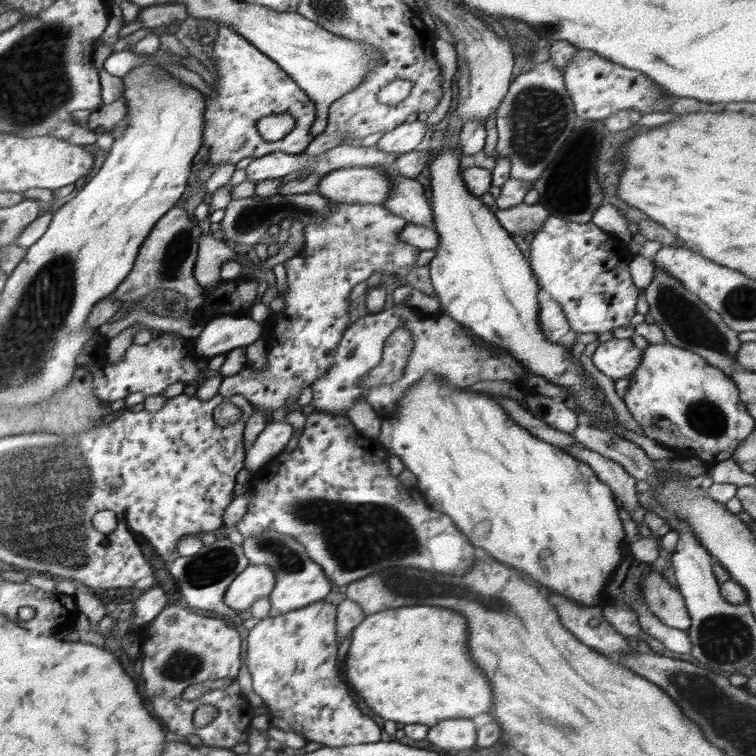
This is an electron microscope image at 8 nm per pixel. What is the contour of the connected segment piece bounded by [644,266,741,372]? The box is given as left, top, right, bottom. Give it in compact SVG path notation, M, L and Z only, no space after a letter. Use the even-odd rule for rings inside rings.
M654 266L654 277L644 289L644 300L649 304L649 315L662 329L667 343L694 352L711 366L726 372L736 365L741 342L736 333L698 295L688 291L678 278Z

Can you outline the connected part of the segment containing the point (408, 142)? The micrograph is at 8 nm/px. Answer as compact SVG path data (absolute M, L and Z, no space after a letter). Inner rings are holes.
M416 116L412 122L404 121L378 140L378 149L388 153L406 153L414 150L425 136L428 122L424 116Z

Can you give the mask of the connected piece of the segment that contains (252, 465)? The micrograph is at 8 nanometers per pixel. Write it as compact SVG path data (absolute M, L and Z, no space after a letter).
M272 421L268 423L254 439L252 447L246 450L243 468L248 472L258 471L285 449L294 434L294 428L287 422Z

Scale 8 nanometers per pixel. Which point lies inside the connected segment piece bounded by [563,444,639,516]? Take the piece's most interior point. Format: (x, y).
(623, 486)

